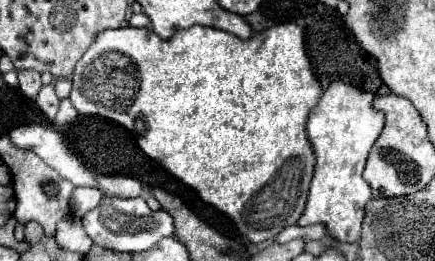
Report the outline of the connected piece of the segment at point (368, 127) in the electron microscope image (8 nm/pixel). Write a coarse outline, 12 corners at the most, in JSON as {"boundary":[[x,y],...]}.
{"boundary":[[333,81],[307,119],[317,163],[299,225],[361,239],[375,93]]}

